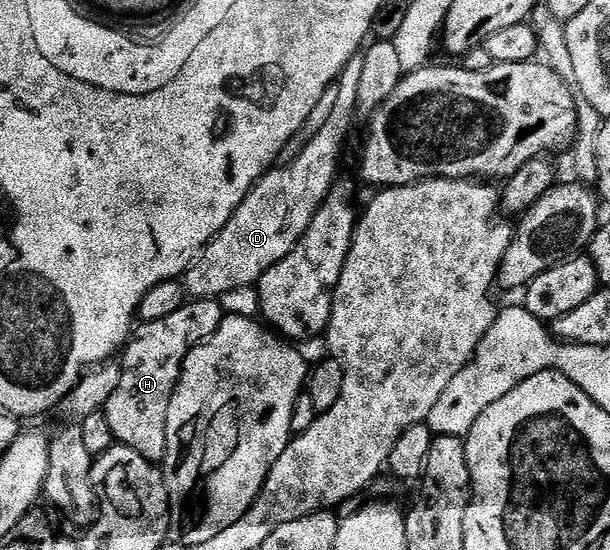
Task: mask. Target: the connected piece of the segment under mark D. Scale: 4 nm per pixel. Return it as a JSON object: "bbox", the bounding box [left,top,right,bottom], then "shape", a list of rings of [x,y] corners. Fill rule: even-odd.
{"bbox":[182,50,366,300],"shape":[[[363,50],[354,54],[337,80],[339,97],[326,126],[309,142],[291,163],[273,167],[246,194],[242,206],[234,210],[230,222],[218,230],[215,238],[193,260],[182,277],[183,288],[189,297],[206,300],[225,296],[230,290],[259,285],[260,279],[304,236],[314,214],[337,183],[336,171],[340,168],[340,154],[358,117],[358,85],[366,63]]]}

